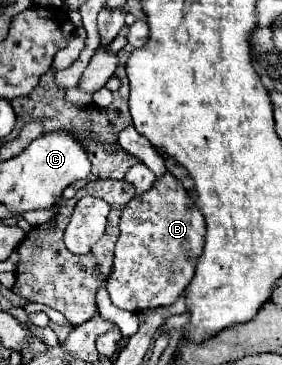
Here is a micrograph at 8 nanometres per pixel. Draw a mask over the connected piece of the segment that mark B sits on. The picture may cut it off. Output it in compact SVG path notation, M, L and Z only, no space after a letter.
M165 169L161 177L155 179L153 189L141 193L139 197L131 199L121 209L121 221L119 221L119 241L115 245L115 261L113 261L113 273L107 281L107 289L111 295L113 305L127 311L143 311L149 307L165 307L173 305L177 297L181 297L183 289L187 287L187 281L193 277L193 263L187 259L189 251L199 251L205 237L205 223L203 217L197 211L189 209L189 197L181 181L173 177Z

